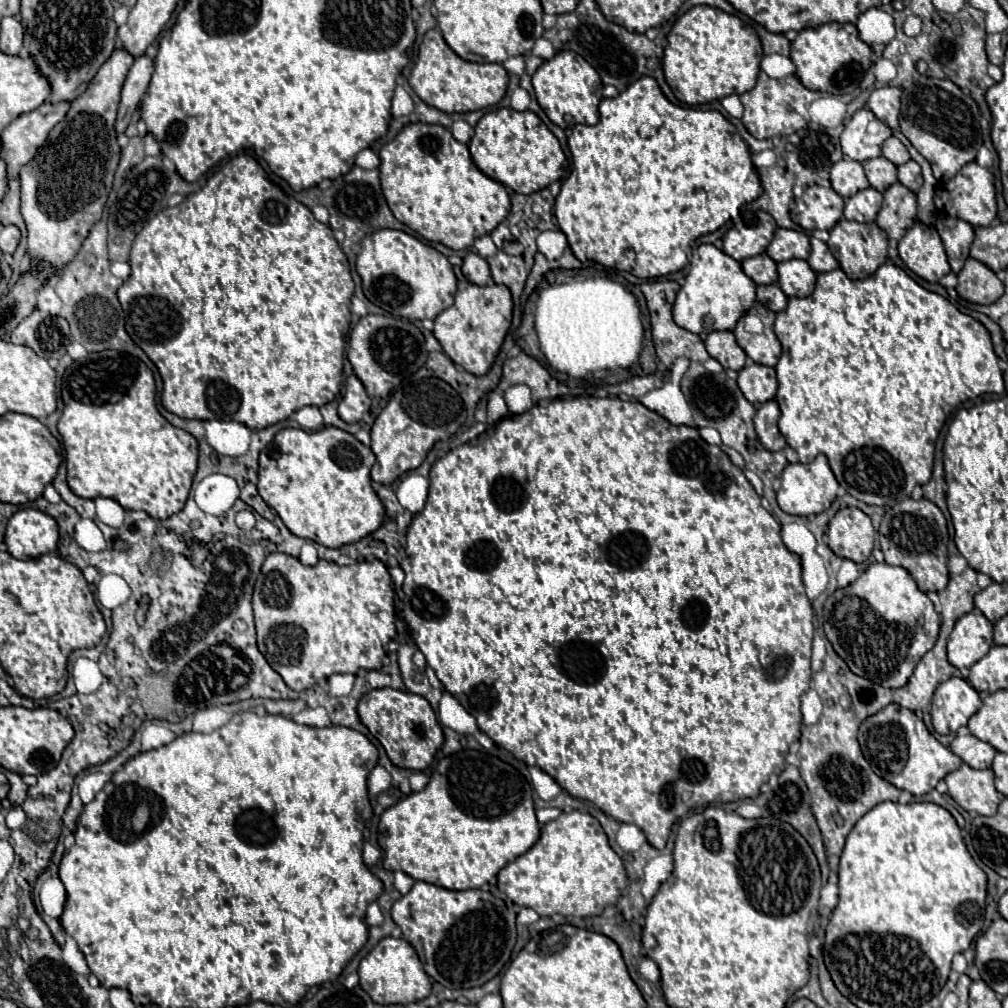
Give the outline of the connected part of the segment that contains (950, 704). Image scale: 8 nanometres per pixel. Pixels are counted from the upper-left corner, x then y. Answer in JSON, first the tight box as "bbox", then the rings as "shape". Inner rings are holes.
{"bbox":[932,678,982,734],"shape":[[[964,678],[944,680],[932,698],[932,724],[938,734],[956,732],[960,726],[966,726],[970,716],[976,714],[982,706],[978,692]]]}

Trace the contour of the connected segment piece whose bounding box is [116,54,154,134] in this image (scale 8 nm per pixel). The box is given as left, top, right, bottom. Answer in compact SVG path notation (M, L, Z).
M142 54L130 68L126 82L122 86L122 100L120 100L120 108L118 108L118 118L116 118L116 132L122 134L126 130L126 126L130 124L134 112L140 106L142 94L146 92L150 78L154 72L154 62L148 54Z

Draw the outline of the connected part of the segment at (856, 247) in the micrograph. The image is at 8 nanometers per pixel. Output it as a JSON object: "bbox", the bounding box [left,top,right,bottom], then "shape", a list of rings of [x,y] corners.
{"bbox":[828,218,888,280],"shape":[[[842,218],[842,220],[830,230],[828,248],[832,250],[834,258],[840,262],[840,268],[842,268],[852,280],[858,280],[858,278],[866,278],[866,276],[874,274],[876,268],[886,262],[886,258],[888,258],[888,236],[886,236],[886,232],[882,232],[882,228],[878,228],[876,222],[860,224],[860,222]]]}

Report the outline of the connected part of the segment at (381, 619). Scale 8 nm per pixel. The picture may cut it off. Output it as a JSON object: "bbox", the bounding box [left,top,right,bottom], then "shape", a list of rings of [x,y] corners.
{"bbox":[254,552,396,692],"shape":[[[282,552],[266,556],[254,586],[254,618],[258,632],[258,650],[268,664],[284,678],[284,682],[300,692],[314,686],[318,680],[338,672],[356,674],[358,670],[382,668],[388,642],[392,640],[392,626],[396,628],[392,576],[384,562],[364,560],[350,566],[320,560],[316,566],[306,566],[298,558]]]}

